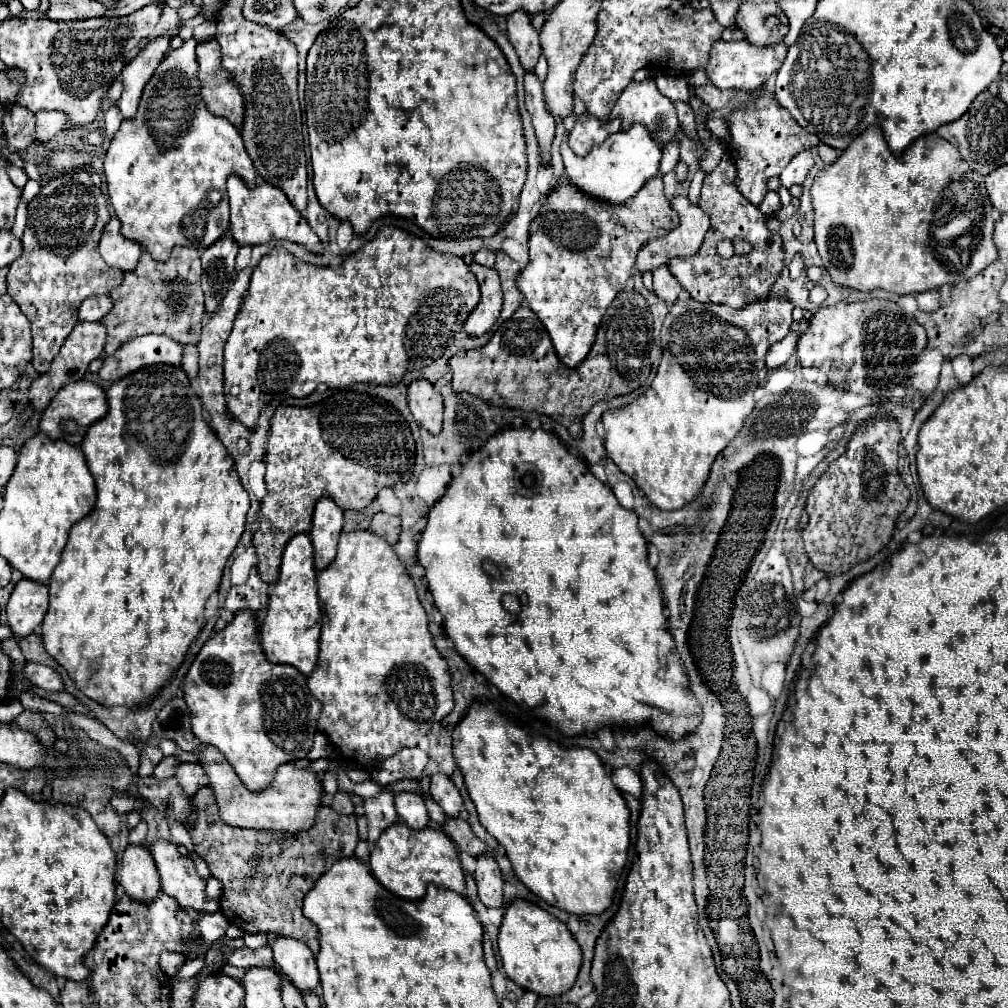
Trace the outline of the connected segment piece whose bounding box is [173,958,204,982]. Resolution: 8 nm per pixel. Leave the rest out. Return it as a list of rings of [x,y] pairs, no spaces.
[[[197,958],[187,961],[178,972],[178,976],[175,976],[173,980],[178,982],[180,980],[186,980],[195,976],[204,967],[204,959]]]

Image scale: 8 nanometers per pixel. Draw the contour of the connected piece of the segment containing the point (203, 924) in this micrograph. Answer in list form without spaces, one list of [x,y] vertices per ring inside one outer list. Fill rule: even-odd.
[[[198,914],[198,930],[202,934],[204,942],[216,942],[226,934],[226,928],[230,926],[230,922],[226,920],[224,914]]]

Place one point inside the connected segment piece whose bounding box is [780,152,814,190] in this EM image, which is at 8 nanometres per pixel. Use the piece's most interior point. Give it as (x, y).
(795, 173)

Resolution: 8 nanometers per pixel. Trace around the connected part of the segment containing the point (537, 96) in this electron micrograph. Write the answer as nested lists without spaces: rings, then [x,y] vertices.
[[[530,72],[526,74],[524,90],[526,90],[526,110],[532,118],[532,126],[534,126],[538,148],[540,148],[540,158],[542,158],[542,164],[548,166],[550,164],[550,144],[554,140],[556,120],[542,102],[542,82],[538,80],[536,74],[530,74]]]

